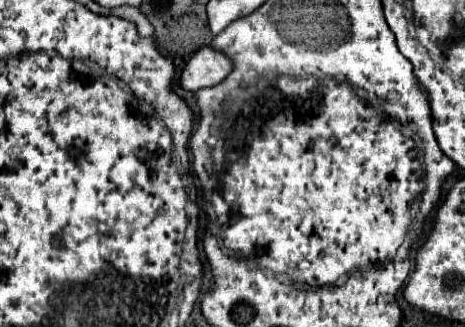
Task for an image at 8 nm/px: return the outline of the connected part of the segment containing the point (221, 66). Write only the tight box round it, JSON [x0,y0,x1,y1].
[181,46,231,92]

